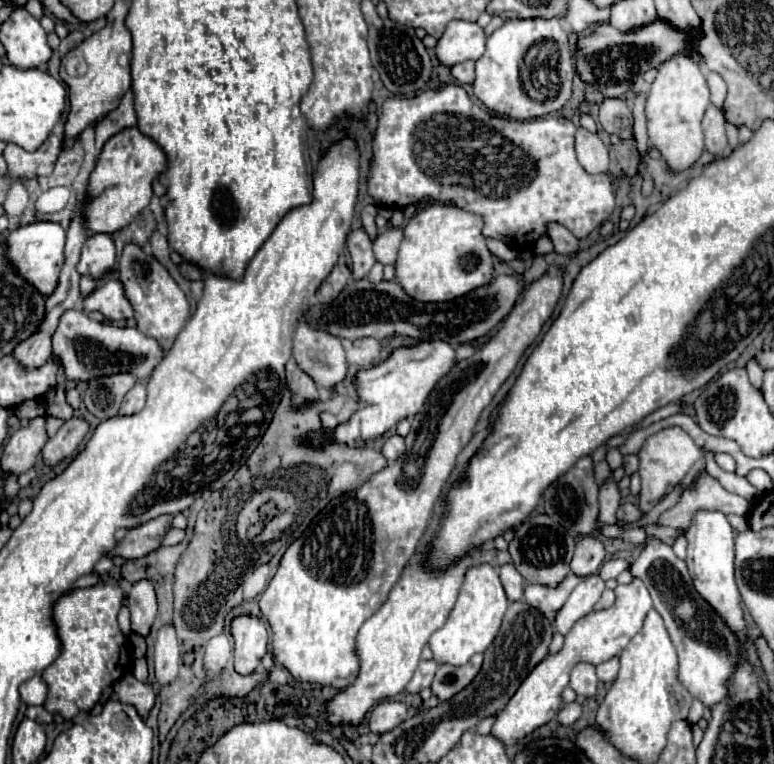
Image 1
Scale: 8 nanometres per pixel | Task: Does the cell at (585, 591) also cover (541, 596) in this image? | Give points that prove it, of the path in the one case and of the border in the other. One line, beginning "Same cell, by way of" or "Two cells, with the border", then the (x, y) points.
Two cells, with the border (553, 624), (559, 609), (562, 609), (574, 588), (583, 579)

